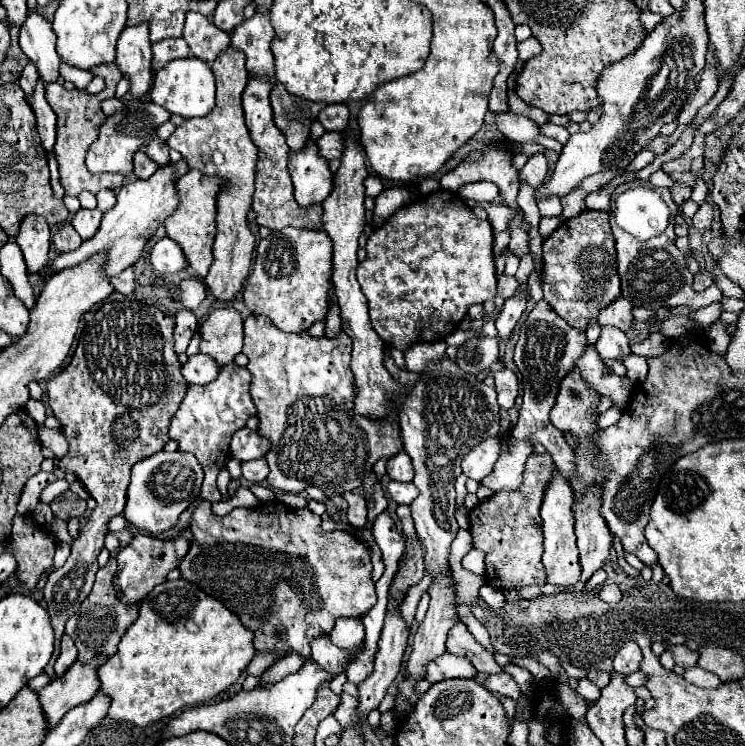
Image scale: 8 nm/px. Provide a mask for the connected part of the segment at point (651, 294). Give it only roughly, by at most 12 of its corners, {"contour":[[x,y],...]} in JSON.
{"contour":[[670,191],[668,228],[636,240],[610,218],[622,296],[658,310],[692,310],[722,294],[694,292],[692,272],[676,248],[678,207]]}

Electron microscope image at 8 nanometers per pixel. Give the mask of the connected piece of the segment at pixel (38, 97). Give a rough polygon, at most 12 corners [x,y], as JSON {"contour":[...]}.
{"contour":[[44,82],[32,92],[38,134],[48,154],[54,152],[56,114],[44,98]]}

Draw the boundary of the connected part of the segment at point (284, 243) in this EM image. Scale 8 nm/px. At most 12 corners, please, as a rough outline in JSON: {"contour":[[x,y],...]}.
{"contour":[[284,228],[262,238],[244,304],[280,330],[328,312],[332,242]]}

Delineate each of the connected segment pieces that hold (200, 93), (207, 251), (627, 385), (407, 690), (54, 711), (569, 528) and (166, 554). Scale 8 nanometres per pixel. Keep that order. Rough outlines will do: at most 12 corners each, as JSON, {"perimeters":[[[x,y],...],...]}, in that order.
{"perimeters":[[[172,60],[150,98],[170,114],[214,108],[214,74],[202,60]],[[190,170],[166,234],[204,278],[216,236],[220,180]],[[588,346],[574,364],[602,394],[624,408],[632,396],[632,382],[606,368]],[[450,574],[428,590],[430,608],[414,636],[406,678],[398,688],[418,702],[424,666],[446,652],[456,624]],[[74,662],[38,692],[48,730],[70,708],[92,700],[96,670]],[[552,472],[540,516],[548,582],[580,576],[574,494]],[[136,534],[116,556],[124,602],[140,602],[188,552],[190,534]]]}

